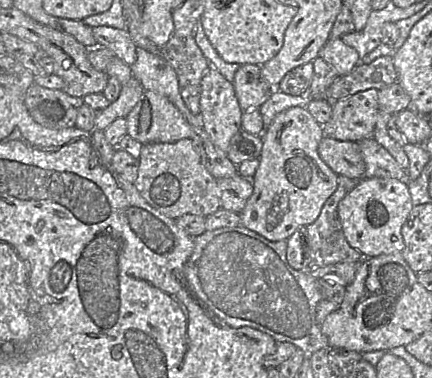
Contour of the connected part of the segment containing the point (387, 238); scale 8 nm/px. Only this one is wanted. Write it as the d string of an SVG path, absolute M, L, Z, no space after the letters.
M364 178L339 202L337 211L347 242L368 258L402 252L402 226L413 206L406 183L391 178Z

